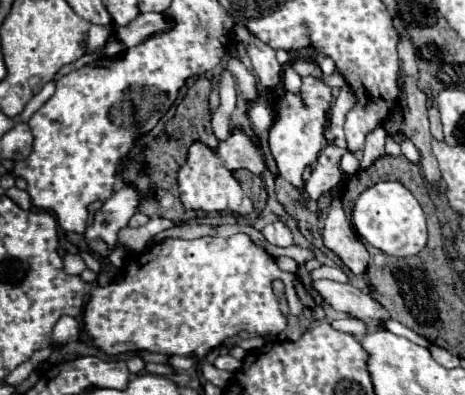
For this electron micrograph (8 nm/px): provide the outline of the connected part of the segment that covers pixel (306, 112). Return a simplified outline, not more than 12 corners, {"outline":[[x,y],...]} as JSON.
{"outline":[[302,77],[274,103],[270,153],[296,189],[322,151],[332,89]]}

